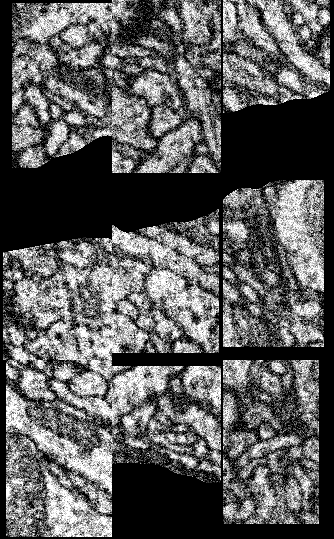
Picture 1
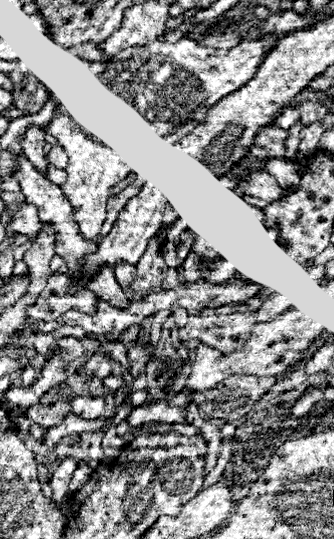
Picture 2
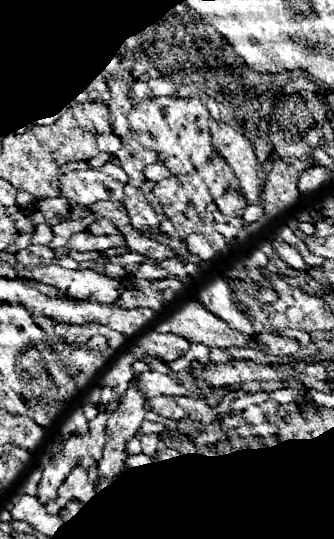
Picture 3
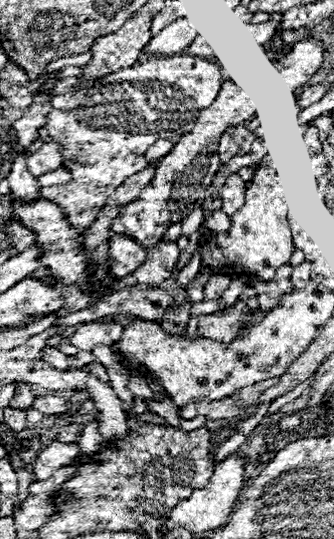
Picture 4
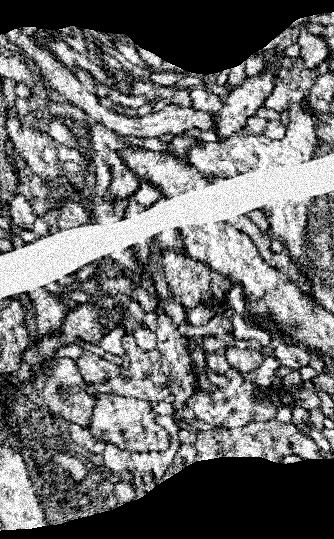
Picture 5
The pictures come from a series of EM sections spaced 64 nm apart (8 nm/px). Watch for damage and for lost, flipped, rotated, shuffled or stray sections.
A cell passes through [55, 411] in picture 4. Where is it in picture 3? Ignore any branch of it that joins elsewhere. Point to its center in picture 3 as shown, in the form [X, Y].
[287, 252]

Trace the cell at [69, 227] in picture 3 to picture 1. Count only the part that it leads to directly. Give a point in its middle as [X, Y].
[64, 369]

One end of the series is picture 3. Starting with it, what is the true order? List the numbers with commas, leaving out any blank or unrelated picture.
3, 5, 2, 1, 4

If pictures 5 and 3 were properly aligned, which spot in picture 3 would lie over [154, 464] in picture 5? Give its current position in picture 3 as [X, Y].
[126, 96]

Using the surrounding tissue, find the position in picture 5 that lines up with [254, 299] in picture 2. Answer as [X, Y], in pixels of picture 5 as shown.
[172, 396]

